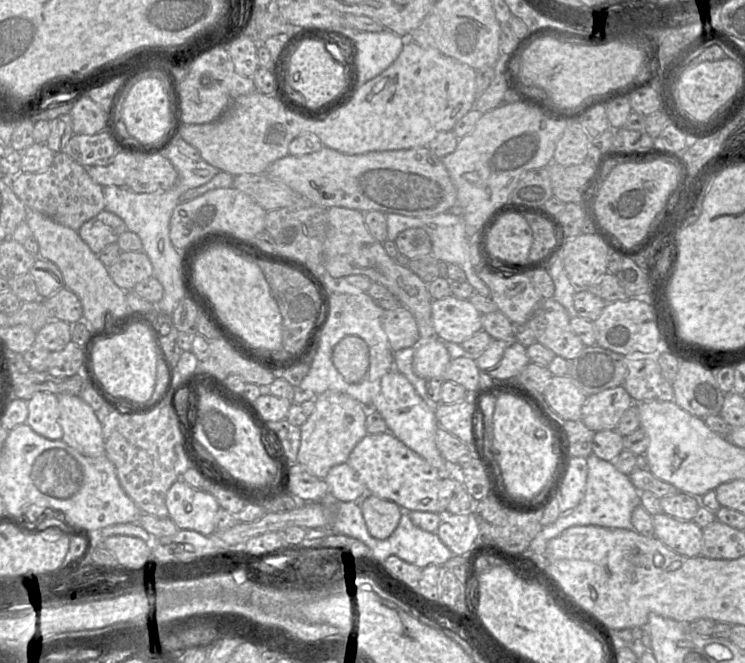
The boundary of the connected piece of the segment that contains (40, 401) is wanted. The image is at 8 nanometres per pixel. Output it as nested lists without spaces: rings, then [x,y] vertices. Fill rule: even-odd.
[[[37,392],[27,402],[26,423],[39,435],[49,440],[61,440],[62,427],[59,424],[59,406],[56,394]]]

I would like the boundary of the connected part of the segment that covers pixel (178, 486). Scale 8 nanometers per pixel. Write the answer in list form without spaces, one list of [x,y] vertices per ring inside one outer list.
[[[177,479],[166,493],[169,518],[181,529],[212,535],[216,531],[216,514],[220,508],[215,497]]]

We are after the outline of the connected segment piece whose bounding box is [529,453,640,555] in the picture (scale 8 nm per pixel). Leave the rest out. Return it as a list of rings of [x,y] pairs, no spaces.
[[[594,453],[587,458],[587,480],[585,494],[581,502],[572,510],[560,514],[558,519],[542,528],[529,545],[529,550],[544,555],[549,540],[560,535],[573,526],[599,526],[616,529],[633,529],[631,523],[632,511],[639,503],[639,491],[632,484],[629,475],[619,472],[613,461],[606,461]]]

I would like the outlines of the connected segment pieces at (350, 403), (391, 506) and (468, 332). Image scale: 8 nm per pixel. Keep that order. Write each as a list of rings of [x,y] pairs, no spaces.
[[[325,391],[315,398],[315,409],[300,427],[301,442],[297,463],[318,478],[325,478],[330,469],[346,463],[360,440],[367,435],[368,408],[356,399],[339,391]]]
[[[366,494],[360,508],[369,534],[378,540],[389,538],[399,525],[403,509],[396,503]]]
[[[450,295],[433,300],[431,314],[435,336],[444,343],[462,344],[482,330],[482,314],[469,299]]]

